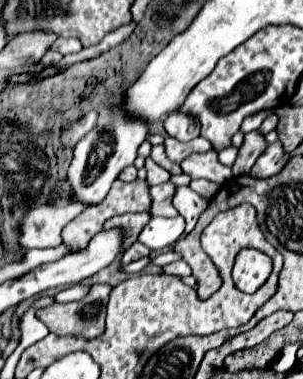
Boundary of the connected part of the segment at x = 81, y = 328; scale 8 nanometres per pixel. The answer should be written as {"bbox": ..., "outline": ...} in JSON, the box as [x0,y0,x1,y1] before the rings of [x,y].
{"bbox":[37,283,109,339],"outline":[[[97,283],[91,287],[91,293],[83,301],[53,303],[51,307],[39,309],[37,319],[41,319],[49,331],[57,335],[95,339],[105,331],[105,307],[109,293],[109,285]]]}

